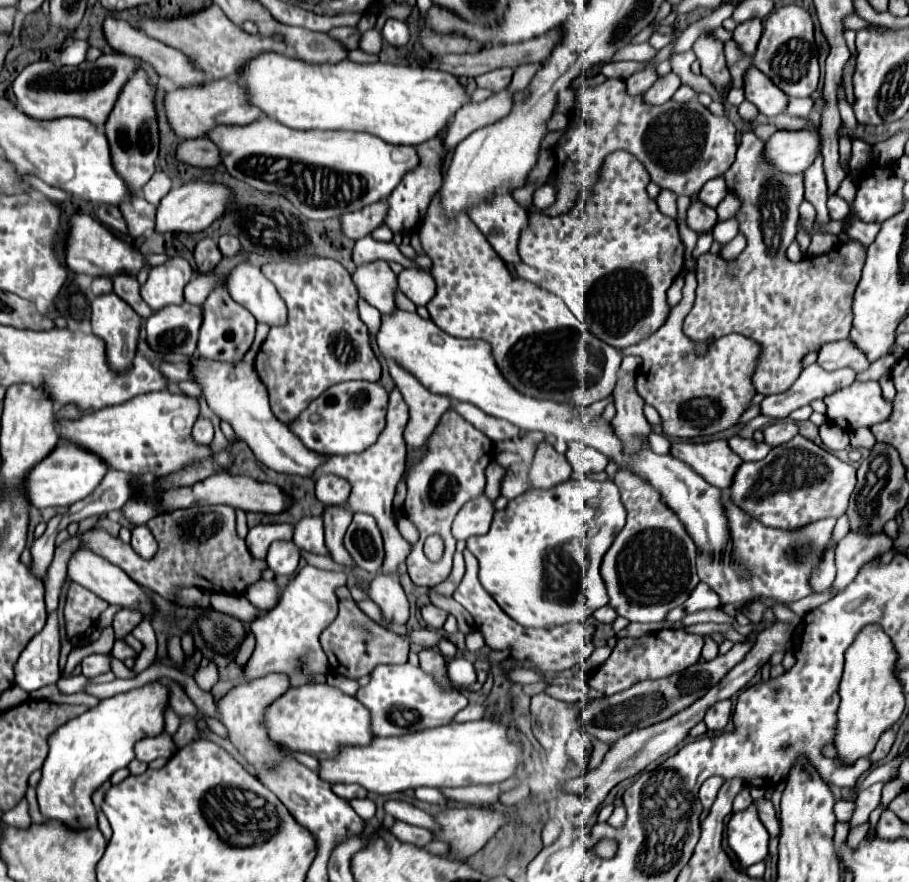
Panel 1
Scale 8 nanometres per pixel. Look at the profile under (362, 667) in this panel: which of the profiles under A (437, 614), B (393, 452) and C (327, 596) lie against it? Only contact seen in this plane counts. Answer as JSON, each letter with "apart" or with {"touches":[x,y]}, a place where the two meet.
{"A":{"touches":[431,628]},"B":"apart","C":{"touches":[322,631]}}

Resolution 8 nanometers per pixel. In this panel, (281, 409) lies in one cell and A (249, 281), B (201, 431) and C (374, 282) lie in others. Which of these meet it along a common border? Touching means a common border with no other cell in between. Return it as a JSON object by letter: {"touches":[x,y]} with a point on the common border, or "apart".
{"A":{"touches":[278,295]},"B":"apart","C":{"touches":[354,285]}}

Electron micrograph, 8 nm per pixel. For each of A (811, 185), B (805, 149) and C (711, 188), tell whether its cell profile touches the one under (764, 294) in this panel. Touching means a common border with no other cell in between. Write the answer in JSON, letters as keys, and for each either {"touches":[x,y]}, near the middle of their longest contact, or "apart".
{"A":{"touches":[803,186]},"B":{"touches":[773,167]},"C":{"touches":[725,183]}}

